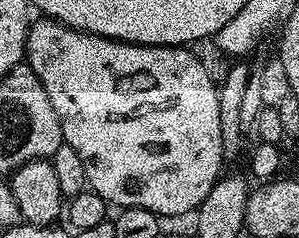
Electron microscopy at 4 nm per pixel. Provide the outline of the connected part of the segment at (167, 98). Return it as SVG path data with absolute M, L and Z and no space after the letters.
M38 19L39 21L32 20L27 30L27 47L25 50L26 64L30 65L31 70L37 75L37 79L41 83L41 87L45 87L45 95L49 95L49 103L53 103L53 111L57 111L57 119L61 123L61 131L63 132L63 144L73 147L73 151L77 151L77 155L81 159L81 164L85 167L85 175L87 176L87 183L90 192L101 195L112 206L119 205L118 207L126 207L132 209L133 207L141 207L145 211L153 211L158 213L160 218L167 219L167 217L183 217L194 214L198 210L200 203L205 199L205 195L209 195L209 191L213 191L215 182L219 180L221 174L224 172L225 160L222 153L221 143L221 120L220 120L220 108L218 107L218 88L216 78L211 78L211 73L194 57L190 52L192 51L187 47L180 47L178 45L134 45L128 41L114 41L108 37L102 37L101 35L93 35L92 33L86 33L80 29L71 29L67 25L61 24L60 21L52 21L50 19Z

